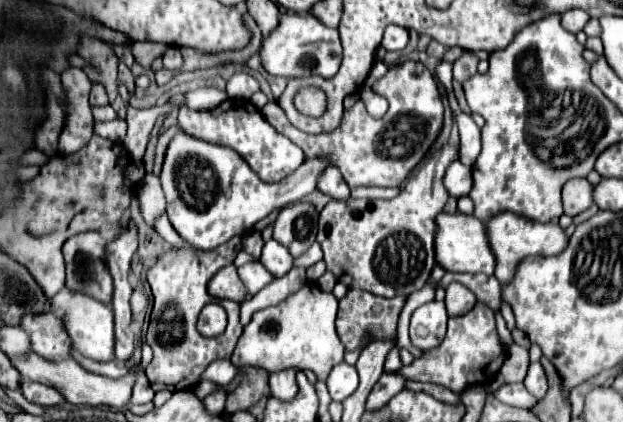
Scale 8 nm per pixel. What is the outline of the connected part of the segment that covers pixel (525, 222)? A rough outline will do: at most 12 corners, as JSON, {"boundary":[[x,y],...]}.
{"boundary":[[510,212],[486,226],[494,276],[510,282],[524,256],[554,256],[568,244],[554,222]]}

